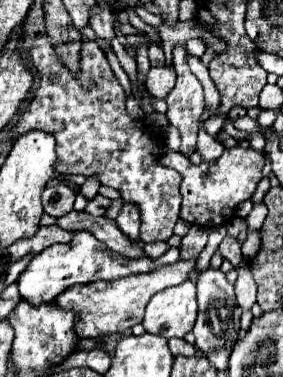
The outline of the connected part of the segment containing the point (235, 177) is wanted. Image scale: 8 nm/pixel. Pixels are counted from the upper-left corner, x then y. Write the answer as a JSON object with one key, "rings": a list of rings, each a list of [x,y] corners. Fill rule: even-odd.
{"rings":[[[232,147],[232,149],[224,149],[224,153],[216,161],[208,161],[208,163],[204,161],[200,165],[190,163],[189,158],[173,151],[167,151],[162,155],[159,163],[176,169],[184,177],[180,185],[180,193],[182,193],[180,219],[184,219],[190,225],[214,229],[234,217],[236,205],[252,199],[258,181],[262,179],[264,161],[266,161],[264,153],[244,147]]]}

